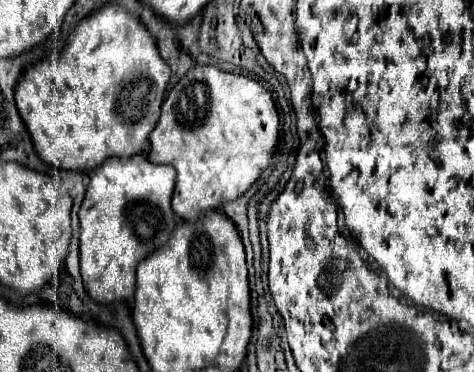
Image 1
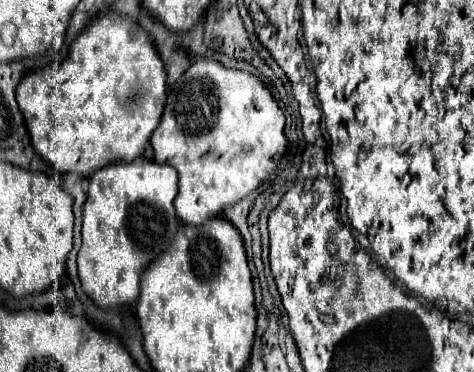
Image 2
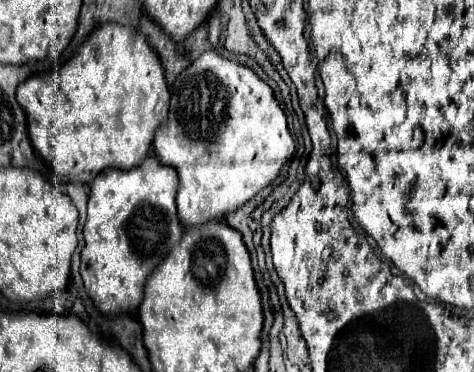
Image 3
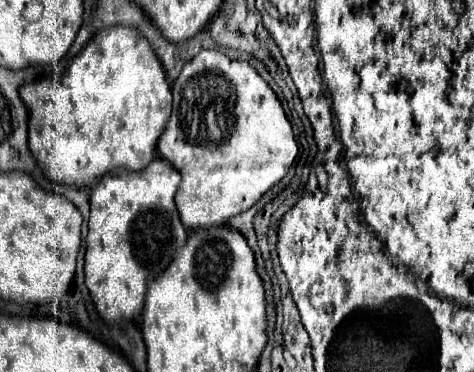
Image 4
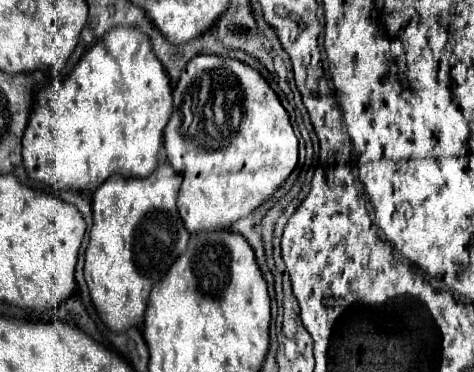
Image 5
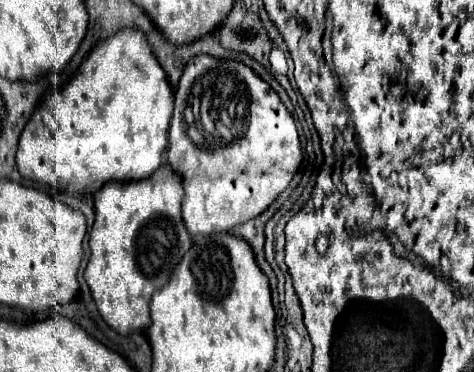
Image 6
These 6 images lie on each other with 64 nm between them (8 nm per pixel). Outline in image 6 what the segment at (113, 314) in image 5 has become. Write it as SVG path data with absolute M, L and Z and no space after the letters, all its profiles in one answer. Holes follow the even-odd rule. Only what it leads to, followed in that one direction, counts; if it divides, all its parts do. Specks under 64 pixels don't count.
M168 164L144 180L112 180L94 194L96 222L84 280L104 322L118 334L148 328L152 292L166 284L172 268L190 248L190 234L180 216L182 194L180 176Z

